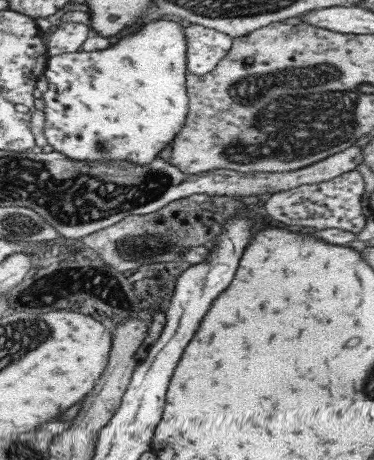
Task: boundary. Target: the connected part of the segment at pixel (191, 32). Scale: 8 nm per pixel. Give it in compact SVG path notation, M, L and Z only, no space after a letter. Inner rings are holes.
M201 25L183 28L185 34L185 60L187 74L203 77L213 70L217 62L231 48L232 38L215 29Z

